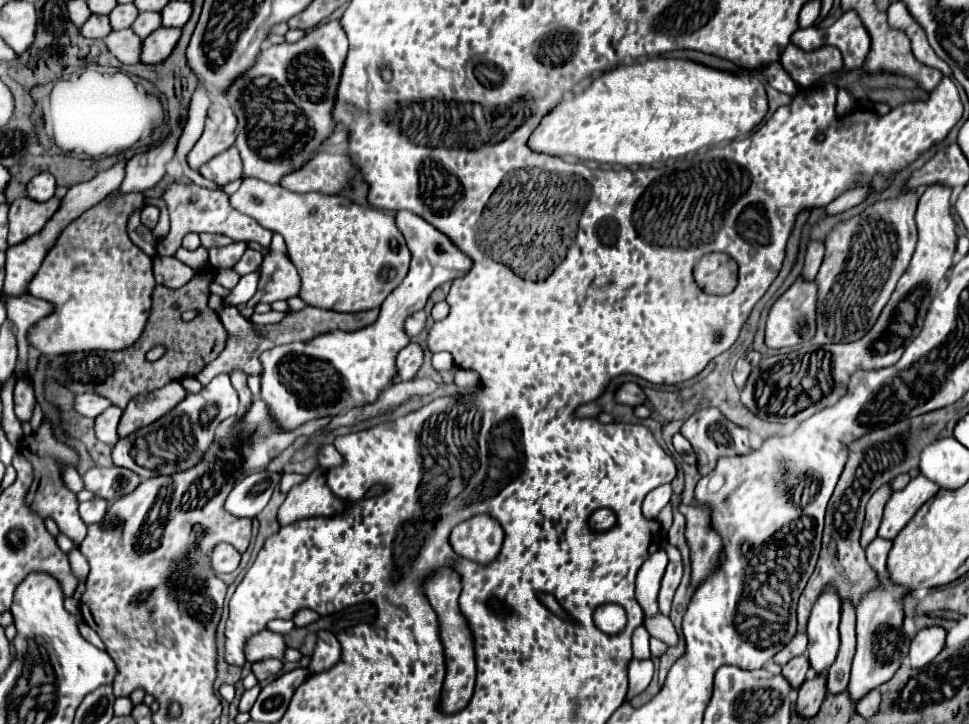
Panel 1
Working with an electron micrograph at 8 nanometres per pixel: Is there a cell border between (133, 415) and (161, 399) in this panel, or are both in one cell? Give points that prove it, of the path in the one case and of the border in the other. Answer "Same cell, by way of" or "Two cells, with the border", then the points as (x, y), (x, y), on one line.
Same cell, by way of (148, 413)

